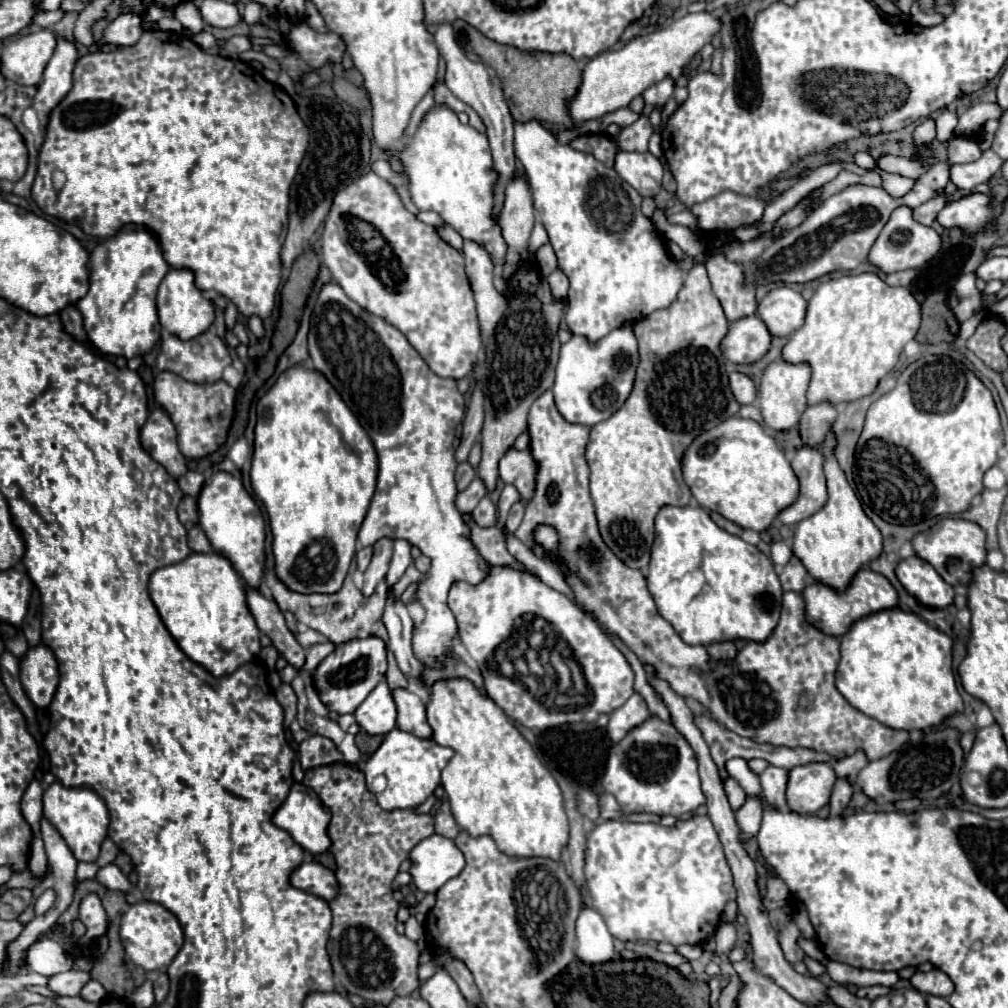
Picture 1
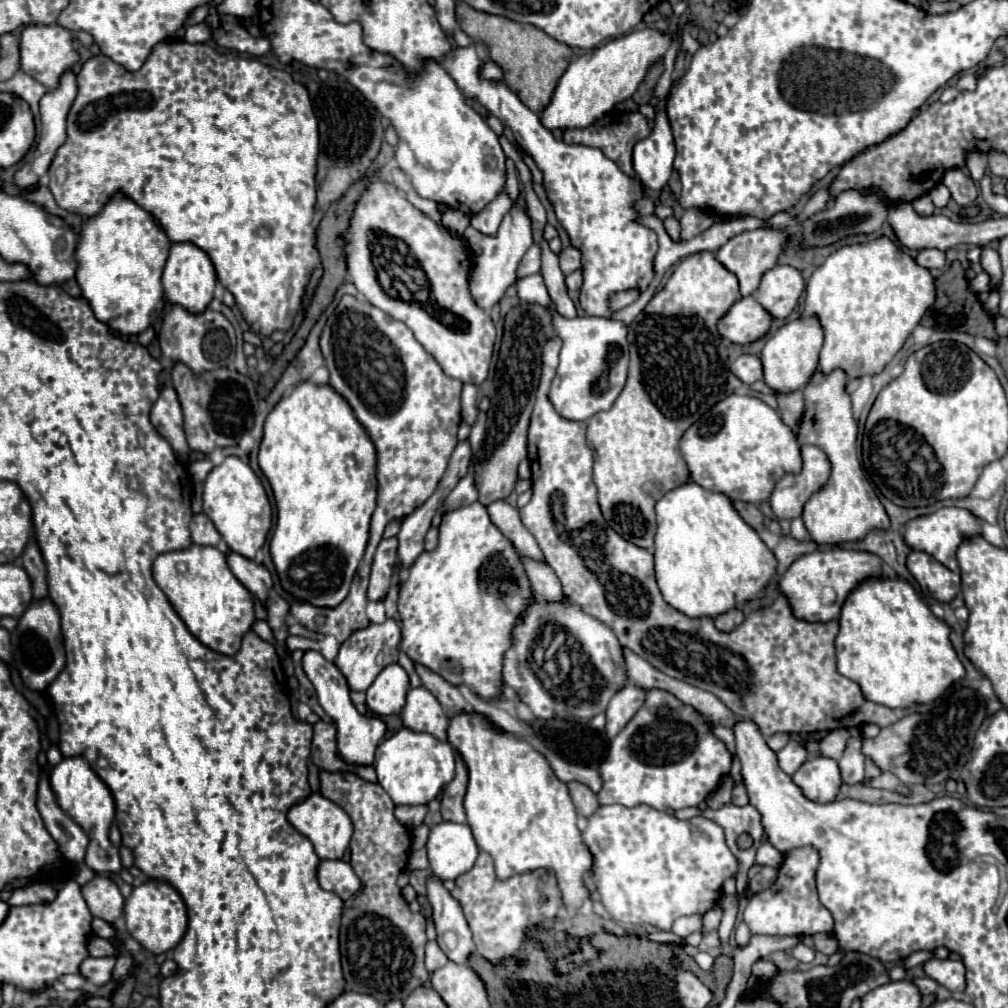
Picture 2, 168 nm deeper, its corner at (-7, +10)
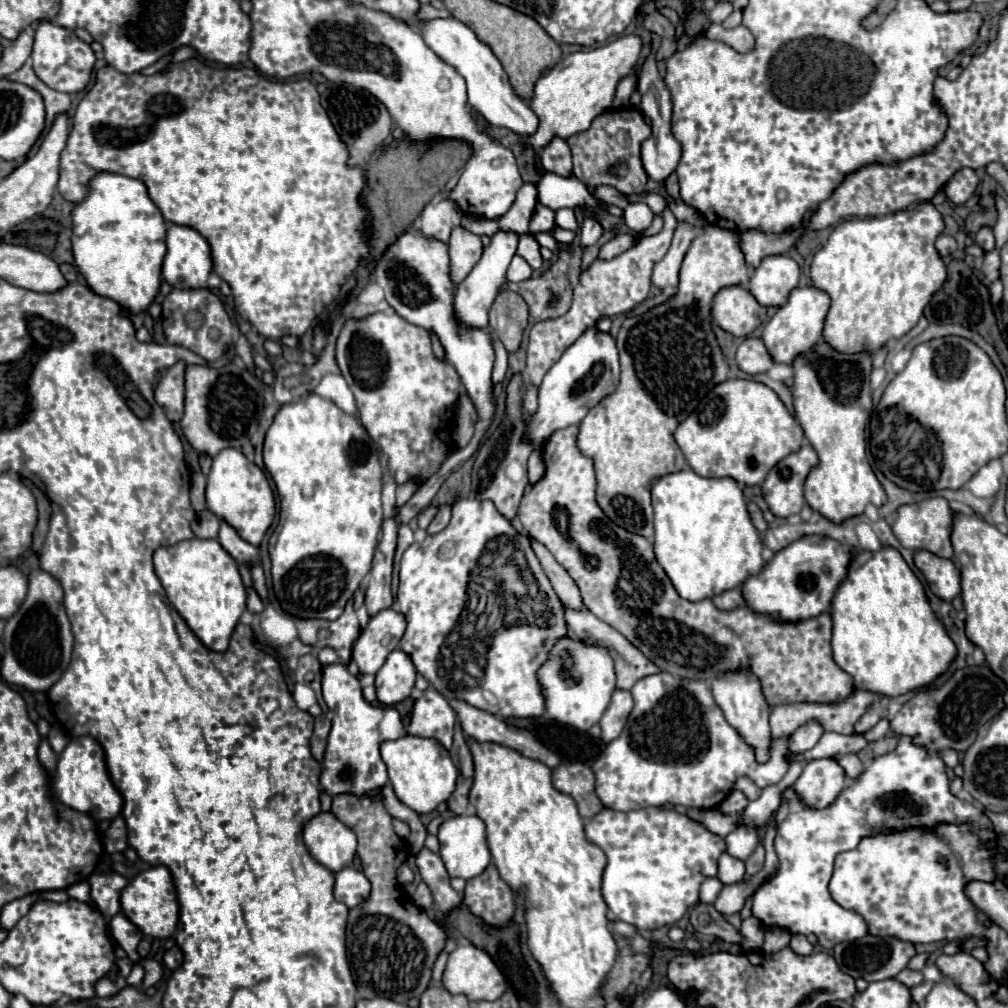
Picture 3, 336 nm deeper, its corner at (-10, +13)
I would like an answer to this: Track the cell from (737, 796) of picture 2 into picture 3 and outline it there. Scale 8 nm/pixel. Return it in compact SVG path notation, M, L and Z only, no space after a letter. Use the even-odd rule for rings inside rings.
M731 790L729 796L721 802L719 810L725 812L725 814L739 814L739 812L747 806L747 802L749 802L749 800L745 798L743 792L739 792L739 790Z

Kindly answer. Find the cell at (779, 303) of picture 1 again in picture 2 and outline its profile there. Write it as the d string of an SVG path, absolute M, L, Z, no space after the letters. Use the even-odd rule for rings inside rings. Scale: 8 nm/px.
M776 265L762 275L756 299L772 317L788 319L798 307L798 299L804 289L806 283L798 269L790 265Z

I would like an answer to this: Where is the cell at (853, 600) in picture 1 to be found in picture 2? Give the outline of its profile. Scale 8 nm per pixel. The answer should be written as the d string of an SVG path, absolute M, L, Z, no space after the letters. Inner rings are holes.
M818 549L796 559L790 569L780 579L780 591L790 599L792 613L804 621L834 621L838 619L838 611L850 595L850 587L854 583L862 583L866 575L884 575L882 561L868 551L854 549ZM832 593L832 597L828 597Z

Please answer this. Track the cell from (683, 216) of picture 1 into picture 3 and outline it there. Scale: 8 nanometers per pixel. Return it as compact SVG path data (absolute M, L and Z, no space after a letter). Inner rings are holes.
M637 202L637 204L629 204L625 208L625 224L627 228L635 230L635 232L643 232L649 228L649 224L653 222L653 212L649 210L647 204Z

